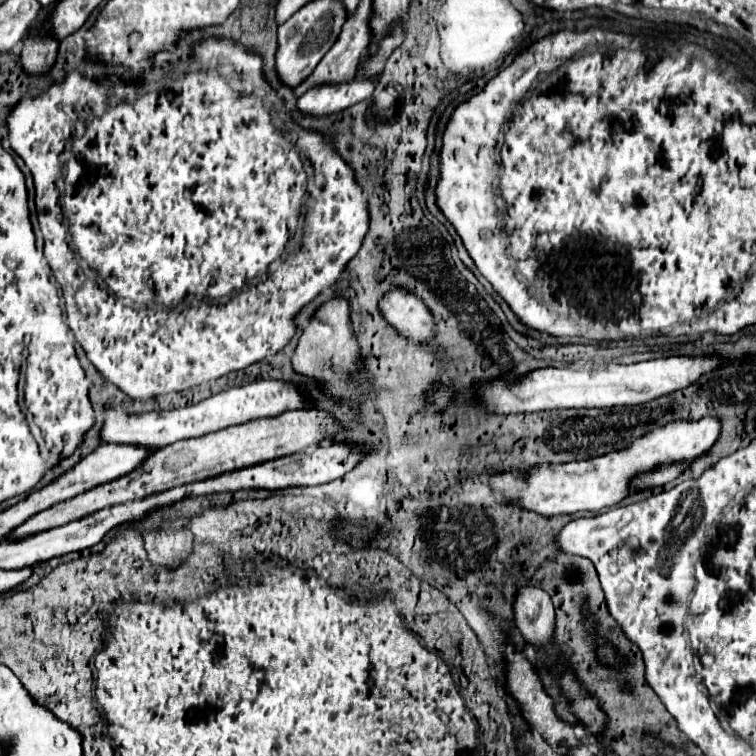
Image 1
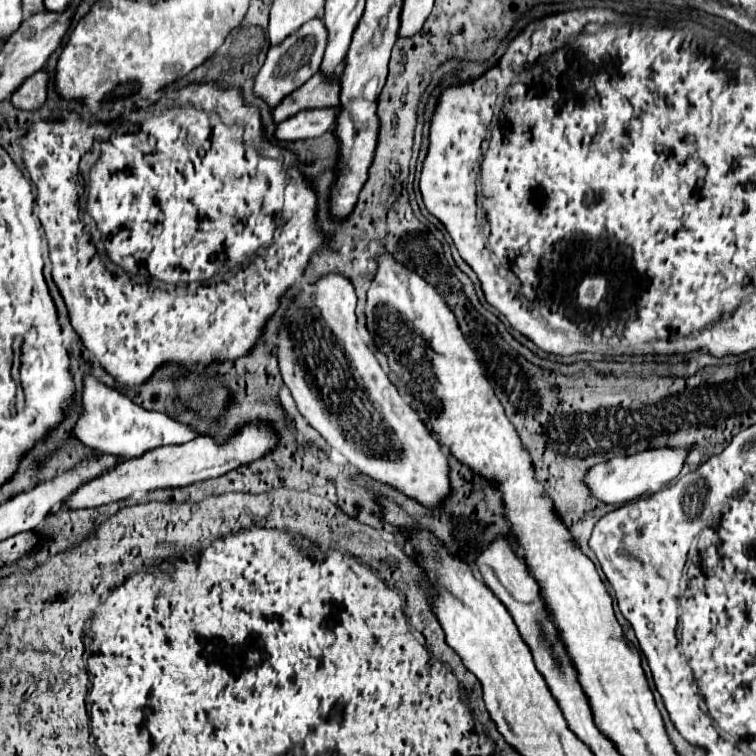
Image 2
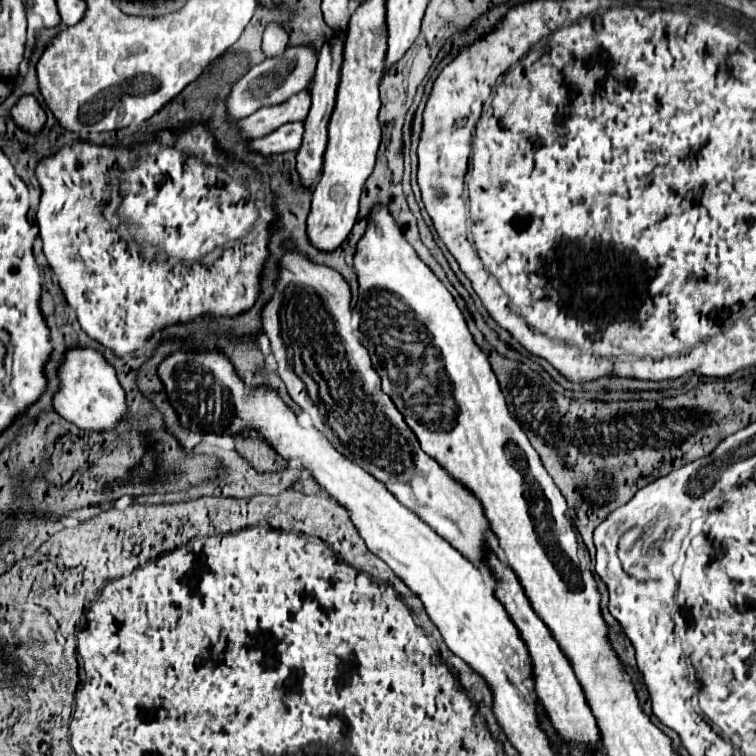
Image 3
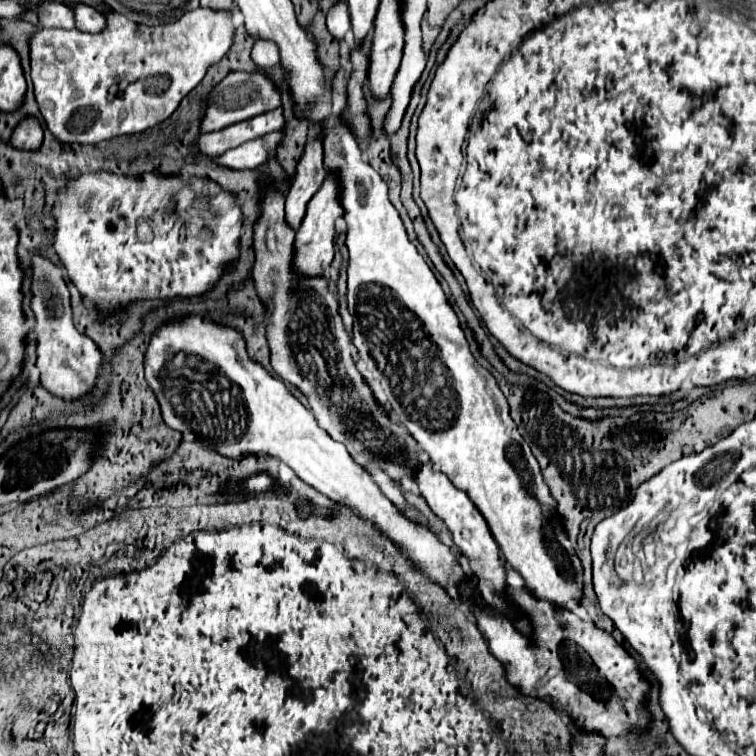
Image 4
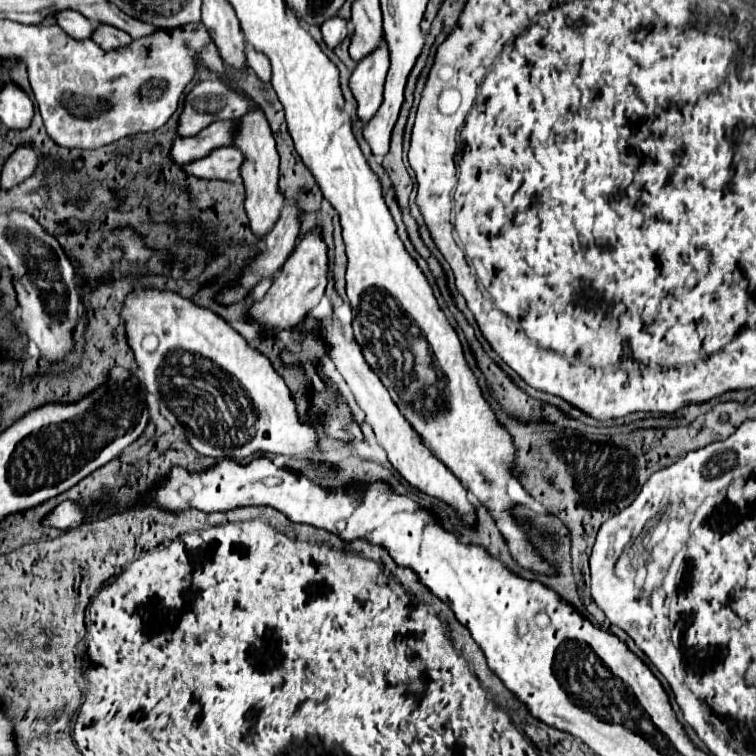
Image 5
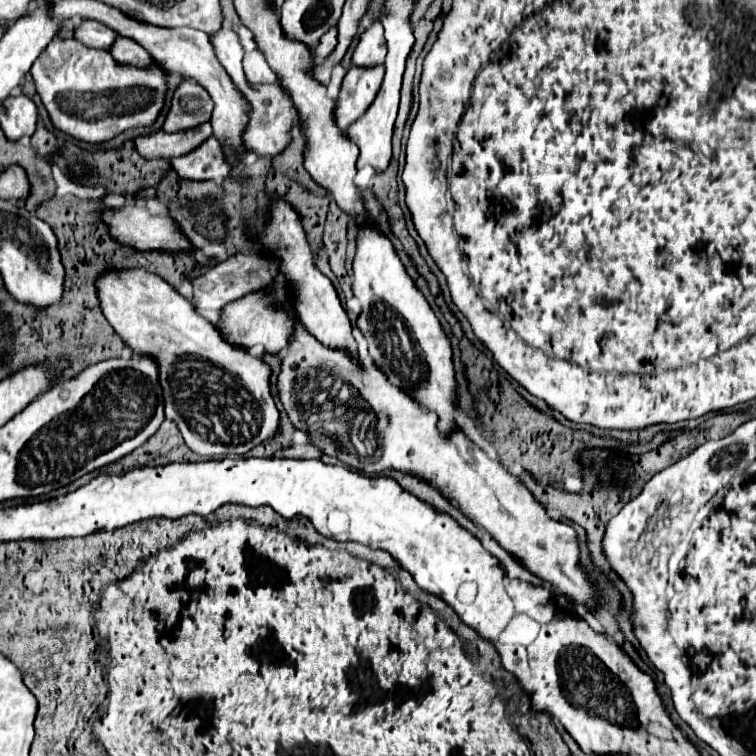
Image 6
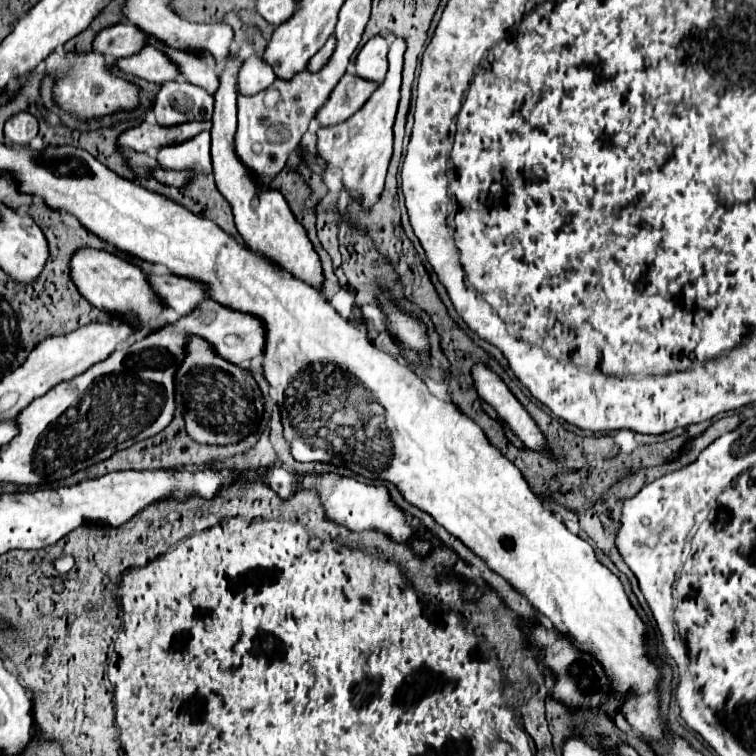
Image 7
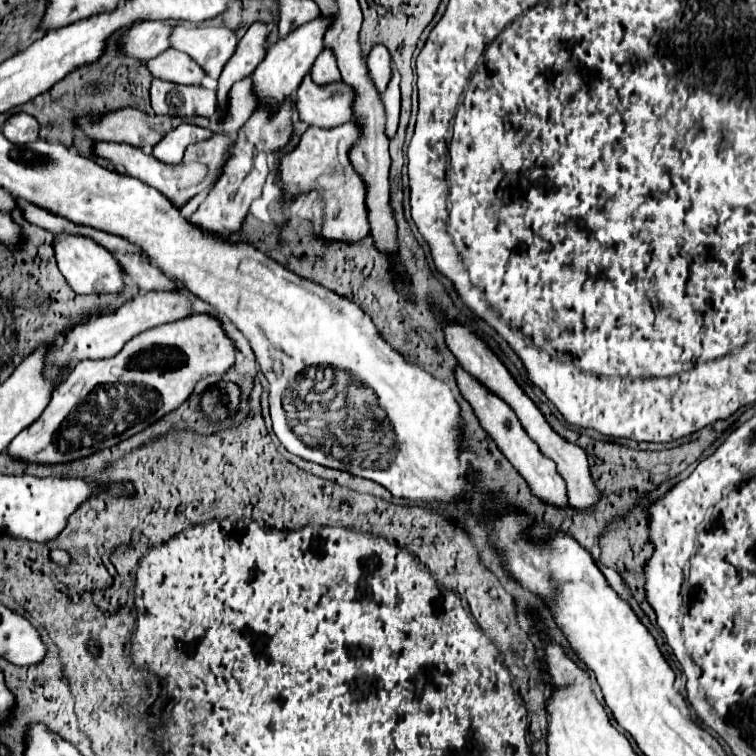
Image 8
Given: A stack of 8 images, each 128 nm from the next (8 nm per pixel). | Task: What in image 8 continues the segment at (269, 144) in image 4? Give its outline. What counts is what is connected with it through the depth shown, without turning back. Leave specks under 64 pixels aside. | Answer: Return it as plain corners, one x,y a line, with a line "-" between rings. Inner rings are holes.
180,124
178,128
170,130
170,134
166,134
154,146
152,154
164,164
176,164
176,162
182,160
188,144
206,140
210,136
212,136
212,132
208,128
200,128
200,126
192,126
192,124

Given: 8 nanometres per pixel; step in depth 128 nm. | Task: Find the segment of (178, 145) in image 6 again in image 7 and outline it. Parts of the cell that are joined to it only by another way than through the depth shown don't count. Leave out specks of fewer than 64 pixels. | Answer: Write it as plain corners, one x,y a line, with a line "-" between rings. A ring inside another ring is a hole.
142,122
140,126
122,132
118,136
118,146
132,148
136,152
158,150
168,144
184,142
202,130
210,130
210,122
184,122
178,126
158,126
158,124

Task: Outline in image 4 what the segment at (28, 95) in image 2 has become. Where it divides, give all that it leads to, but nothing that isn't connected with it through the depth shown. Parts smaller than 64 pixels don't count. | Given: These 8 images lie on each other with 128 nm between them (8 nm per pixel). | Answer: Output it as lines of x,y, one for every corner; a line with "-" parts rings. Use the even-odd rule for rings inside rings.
24,120
14,130
10,144
16,150
38,150
42,146
42,126
38,120

